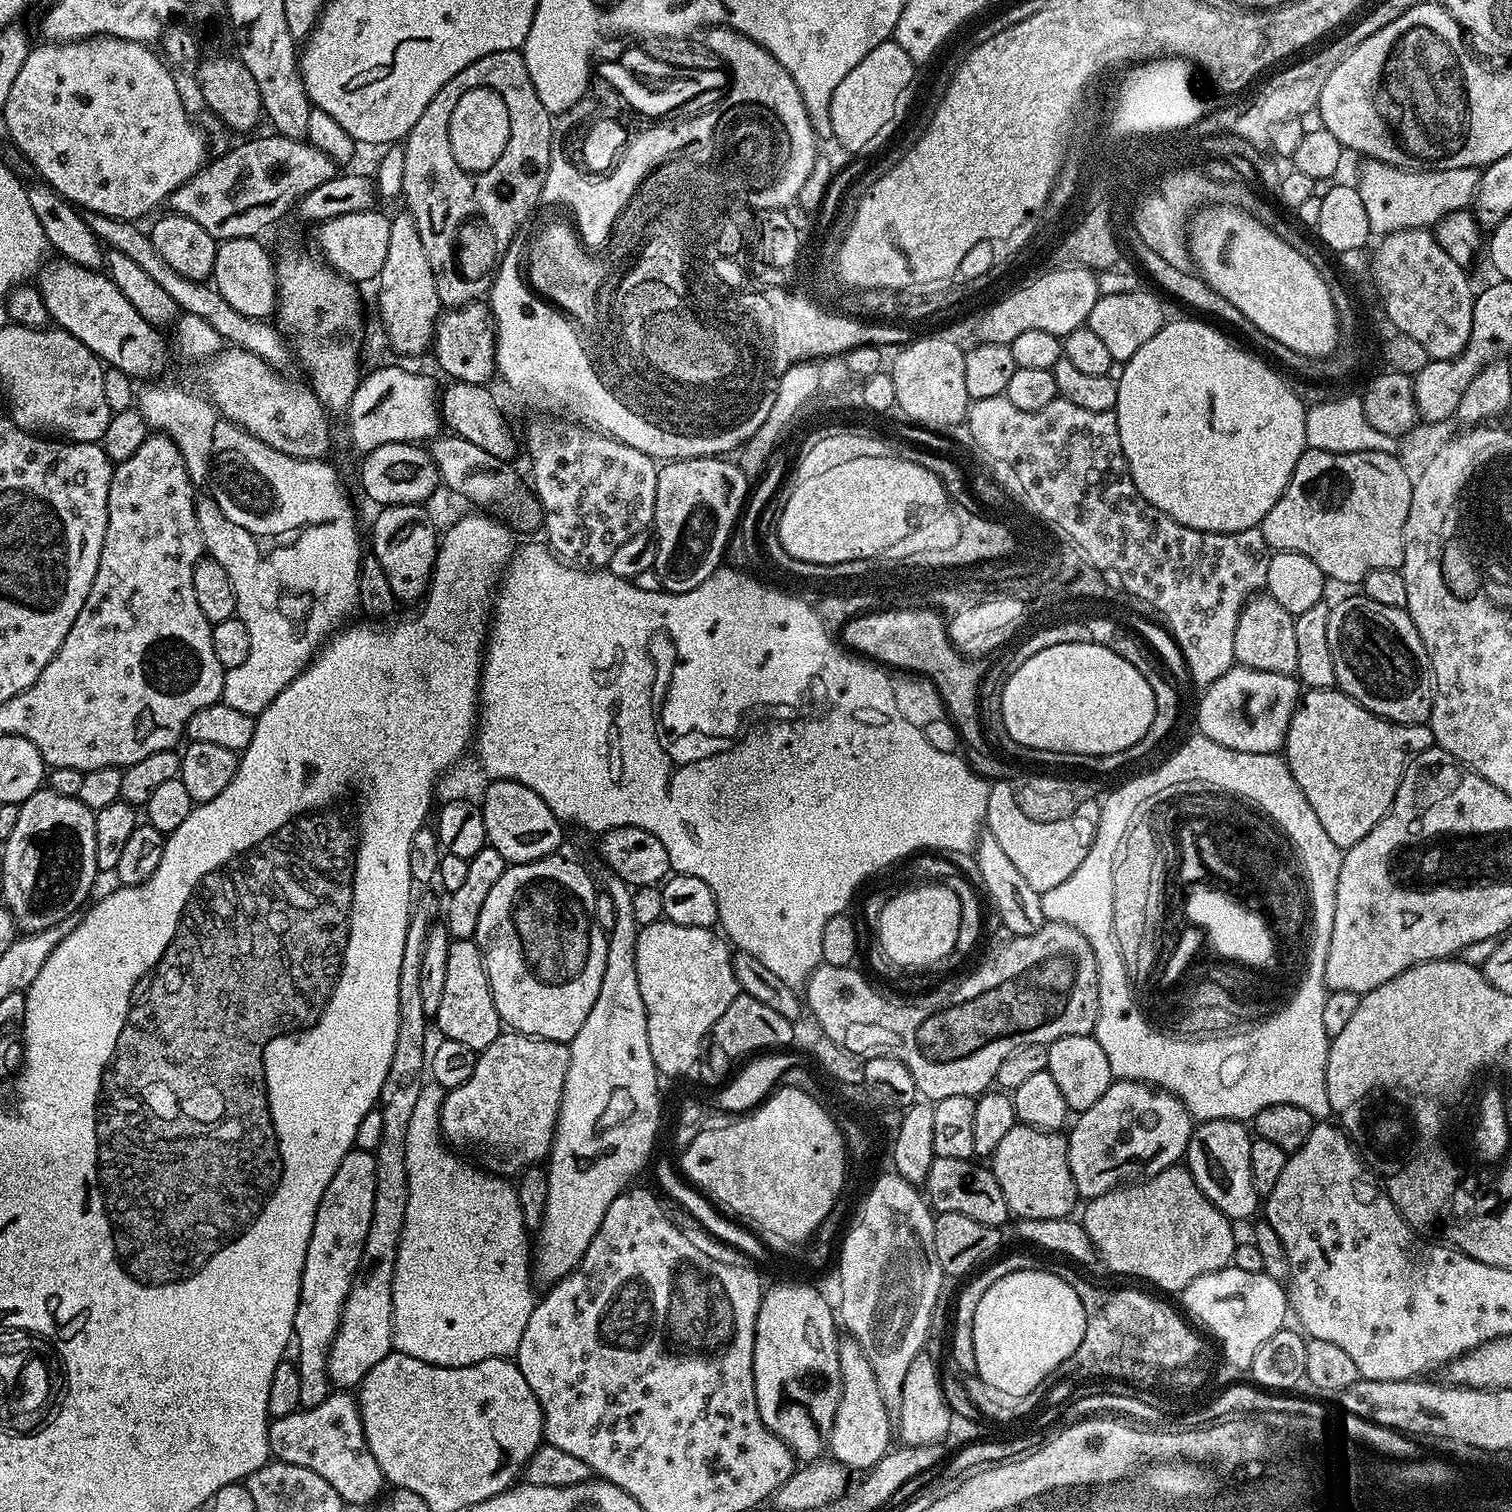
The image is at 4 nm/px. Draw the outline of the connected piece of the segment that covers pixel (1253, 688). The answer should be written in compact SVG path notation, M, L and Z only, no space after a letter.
M1233 666L1222 678L1218 678L1203 689L1204 697L1199 697L1194 708L1194 720L1199 735L1210 738L1230 750L1242 750L1250 754L1279 753L1284 747L1284 739L1302 695L1302 685L1295 675L1270 674L1270 670L1254 670Z

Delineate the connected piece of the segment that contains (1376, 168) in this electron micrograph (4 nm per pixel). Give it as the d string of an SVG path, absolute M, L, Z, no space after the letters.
M1381 160L1367 161L1358 187L1373 234L1387 234L1407 228L1431 229L1446 214L1465 211L1476 199L1480 172L1474 168L1421 172L1390 166Z

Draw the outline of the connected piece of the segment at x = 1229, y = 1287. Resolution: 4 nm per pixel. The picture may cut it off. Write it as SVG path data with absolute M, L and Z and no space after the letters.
M1231 1266L1222 1270L1214 1270L1210 1274L1202 1274L1202 1278L1194 1278L1190 1286L1186 1286L1182 1293L1184 1299L1183 1311L1189 1317L1197 1316L1206 1327L1212 1331L1214 1339L1220 1343L1224 1356L1236 1368L1251 1369L1254 1354L1267 1342L1273 1334L1278 1334L1280 1328L1285 1327L1290 1316L1290 1305L1285 1285L1281 1281L1270 1278L1266 1273L1249 1274L1247 1270L1238 1270Z

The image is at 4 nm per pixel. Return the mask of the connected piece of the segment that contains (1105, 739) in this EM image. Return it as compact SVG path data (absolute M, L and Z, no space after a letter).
M1092 643L1060 644L1050 646L1049 649L1042 650L1034 654L1028 662L1023 662L1022 666L1015 670L1011 676L1003 681L1004 689L1000 692L1000 716L1008 723L1008 736L1012 740L1024 740L1028 750L1044 749L1052 752L1073 752L1074 754L1086 754L1097 758L1115 757L1116 752L1124 751L1135 743L1143 741L1144 736L1153 731L1152 723L1156 713L1156 703L1154 702L1154 690L1150 690L1150 682L1147 675L1137 665L1131 664L1126 658L1114 650L1108 649L1104 645Z

